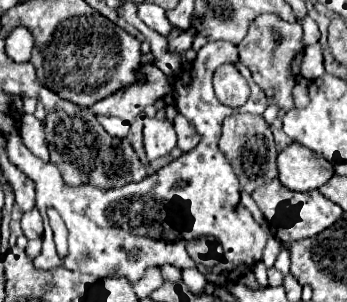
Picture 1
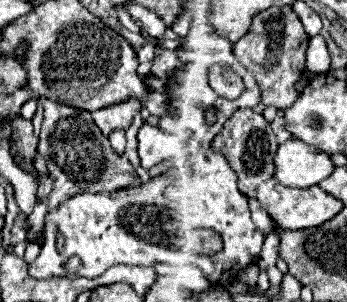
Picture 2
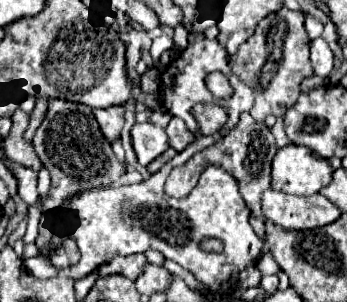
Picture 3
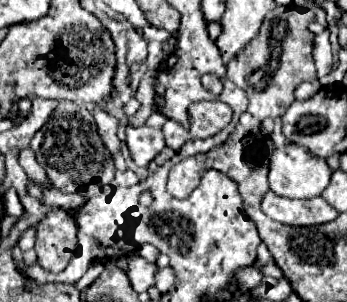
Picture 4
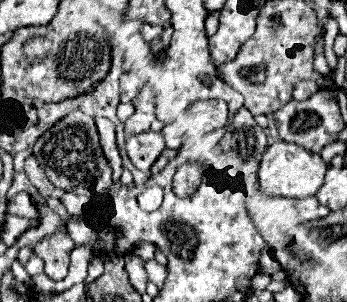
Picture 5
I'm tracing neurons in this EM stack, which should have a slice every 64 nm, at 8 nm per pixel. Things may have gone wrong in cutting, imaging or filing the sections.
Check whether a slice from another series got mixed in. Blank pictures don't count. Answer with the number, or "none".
none

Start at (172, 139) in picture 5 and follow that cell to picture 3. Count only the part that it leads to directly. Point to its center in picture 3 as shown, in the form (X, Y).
(180, 137)

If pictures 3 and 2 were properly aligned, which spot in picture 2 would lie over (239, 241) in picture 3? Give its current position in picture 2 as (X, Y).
(239, 236)

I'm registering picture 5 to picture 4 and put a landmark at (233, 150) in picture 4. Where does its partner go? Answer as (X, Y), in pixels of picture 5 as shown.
(229, 148)

